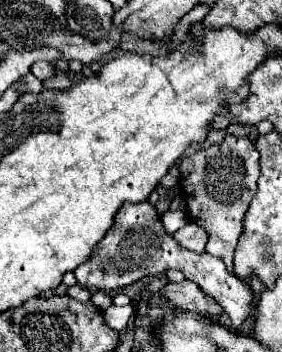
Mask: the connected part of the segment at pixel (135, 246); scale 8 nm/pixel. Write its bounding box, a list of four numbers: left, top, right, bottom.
[73,200,253,330]

